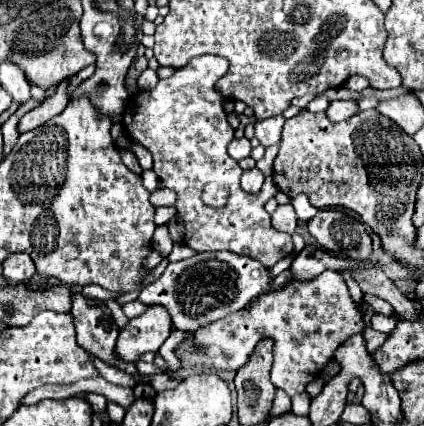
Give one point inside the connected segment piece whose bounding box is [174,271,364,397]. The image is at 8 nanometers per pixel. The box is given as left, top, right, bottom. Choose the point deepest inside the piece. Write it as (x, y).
(308, 320)

